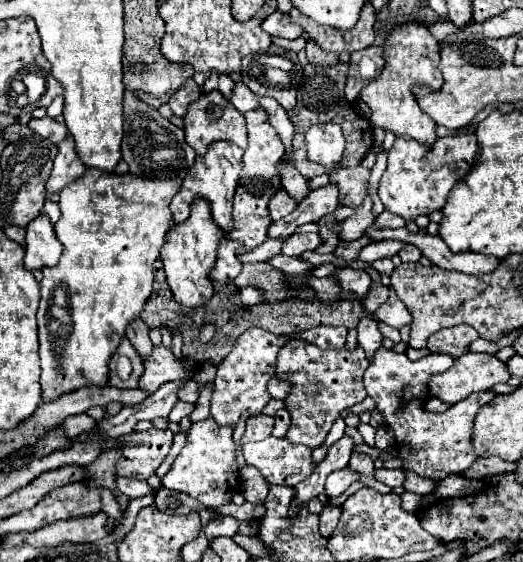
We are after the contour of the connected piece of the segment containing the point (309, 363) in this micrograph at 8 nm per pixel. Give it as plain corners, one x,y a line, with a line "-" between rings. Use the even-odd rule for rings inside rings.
303,340
287,342
277,356
277,378
289,380
293,384
293,390
285,398
285,408
291,414
291,426
285,438
309,448
321,446
341,410
361,402
367,396
363,388
363,372
367,370
367,366
369,362
361,348
355,348
353,352
347,352
345,348
341,348
339,352
329,352
-
323,352
325,356
329,356
329,360
323,356

